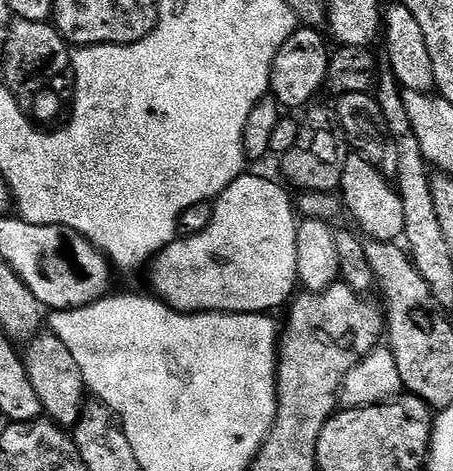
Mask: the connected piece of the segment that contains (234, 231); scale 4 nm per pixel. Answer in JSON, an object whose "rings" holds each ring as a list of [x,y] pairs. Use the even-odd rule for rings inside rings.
{"rings":[[[243,174],[231,186],[224,188],[220,196],[216,197],[213,204],[213,217],[208,224],[207,230],[203,230],[194,236],[181,236],[173,240],[165,249],[158,252],[151,261],[148,269],[149,280],[153,283],[152,295],[177,312],[264,312],[266,314],[276,313],[276,308],[284,309],[292,301],[299,288],[297,279],[297,263],[295,262],[295,238],[297,237],[297,225],[299,223],[298,213],[295,211],[295,200],[288,196],[279,185],[265,176],[249,176]]]}

